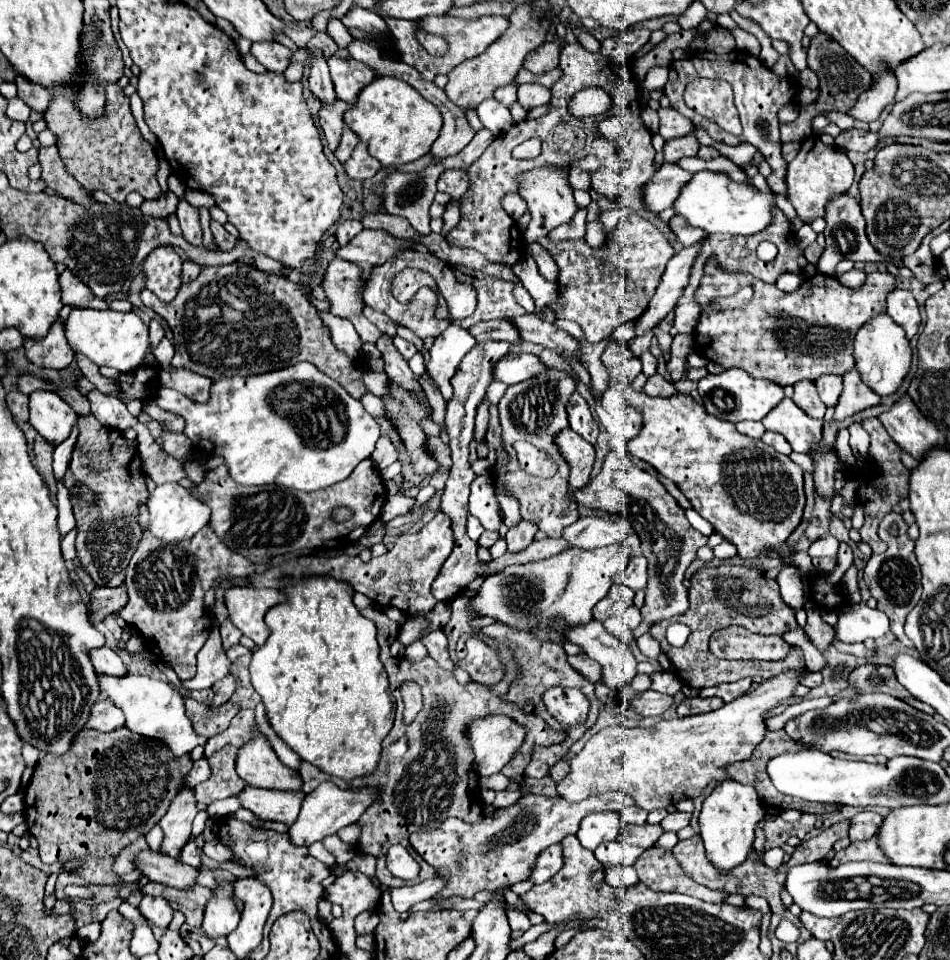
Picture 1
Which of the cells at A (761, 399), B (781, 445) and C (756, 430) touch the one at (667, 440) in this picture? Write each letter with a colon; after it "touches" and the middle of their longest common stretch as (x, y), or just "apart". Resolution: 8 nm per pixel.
A: touches (716, 416)
B: touches (773, 448)
C: touches (744, 434)

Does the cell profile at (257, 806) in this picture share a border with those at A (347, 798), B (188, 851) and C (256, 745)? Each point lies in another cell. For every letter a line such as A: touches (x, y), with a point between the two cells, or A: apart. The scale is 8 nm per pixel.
A: touches (299, 811)
B: apart
C: touches (273, 789)

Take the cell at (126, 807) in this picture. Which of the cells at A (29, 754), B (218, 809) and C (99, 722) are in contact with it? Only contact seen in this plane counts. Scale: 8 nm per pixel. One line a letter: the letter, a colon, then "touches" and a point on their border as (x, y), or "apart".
A: touches (33, 769)
B: apart
C: touches (104, 731)

